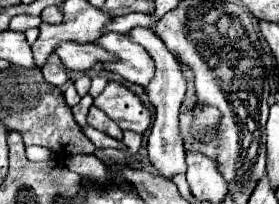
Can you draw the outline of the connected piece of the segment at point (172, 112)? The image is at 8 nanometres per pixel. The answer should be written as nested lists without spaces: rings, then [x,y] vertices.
[[[136,27],[128,35],[130,35],[132,41],[140,43],[150,53],[150,57],[156,61],[156,75],[146,87],[150,103],[156,109],[154,125],[152,125],[150,135],[148,135],[148,155],[150,155],[150,161],[154,163],[154,167],[158,169],[158,173],[162,177],[170,179],[172,175],[186,171],[184,141],[182,141],[180,129],[178,129],[178,115],[180,115],[180,107],[182,107],[182,101],[184,101],[184,95],[186,95],[186,79],[184,79],[184,73],[180,69],[178,59],[164,47],[164,43],[152,33],[152,29]]]

